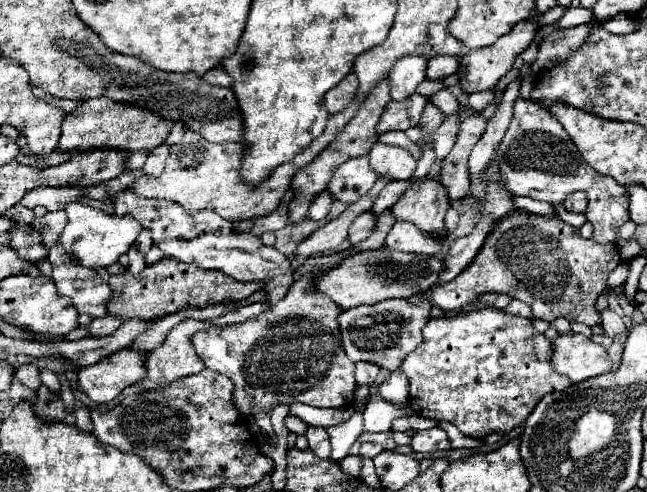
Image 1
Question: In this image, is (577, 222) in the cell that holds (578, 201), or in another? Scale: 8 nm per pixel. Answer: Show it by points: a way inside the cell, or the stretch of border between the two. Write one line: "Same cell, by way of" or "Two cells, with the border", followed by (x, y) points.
Two cells, with the border (563, 203), (564, 208), (566, 208), (566, 210), (568, 211), (572, 211), (574, 213), (585, 213)

